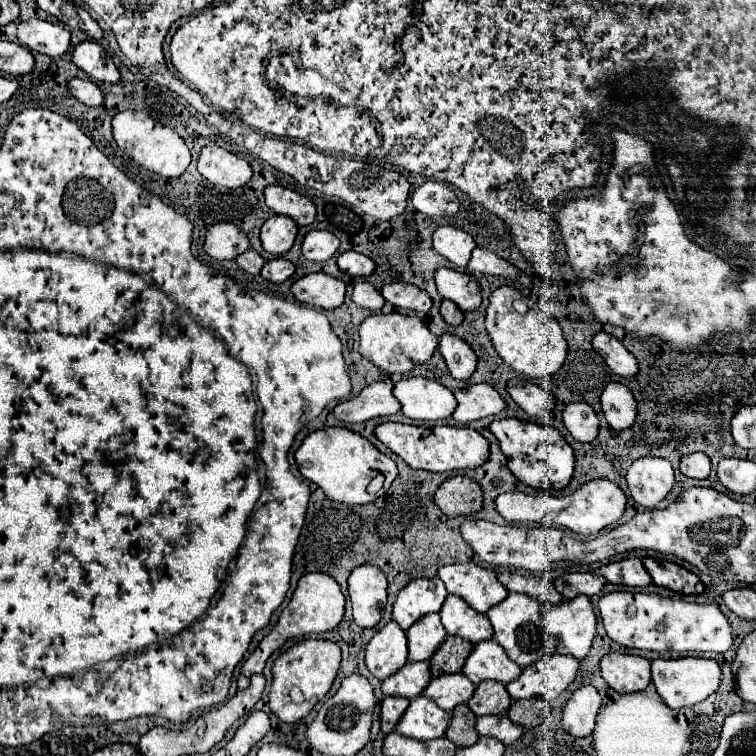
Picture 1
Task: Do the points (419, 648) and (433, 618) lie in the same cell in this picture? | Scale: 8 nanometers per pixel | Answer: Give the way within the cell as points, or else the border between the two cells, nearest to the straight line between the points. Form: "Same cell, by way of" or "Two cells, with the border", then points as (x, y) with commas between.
Same cell, by way of (421, 649)

